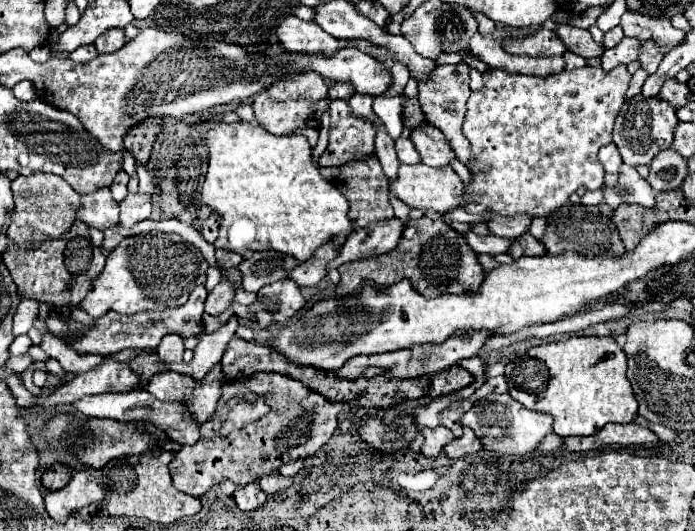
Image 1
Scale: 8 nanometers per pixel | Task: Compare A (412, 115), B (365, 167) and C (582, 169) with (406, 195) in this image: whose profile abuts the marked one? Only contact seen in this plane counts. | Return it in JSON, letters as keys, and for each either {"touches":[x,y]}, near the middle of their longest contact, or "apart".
{"A":"apart","B":{"touches":[387,186]},"C":{"touches":[462,196]}}

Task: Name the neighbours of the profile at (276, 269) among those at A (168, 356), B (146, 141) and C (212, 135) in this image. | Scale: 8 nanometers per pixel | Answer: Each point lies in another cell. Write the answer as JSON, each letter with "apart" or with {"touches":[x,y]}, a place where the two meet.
{"A":"apart","B":"apart","C":{"touches":[277,251]}}

